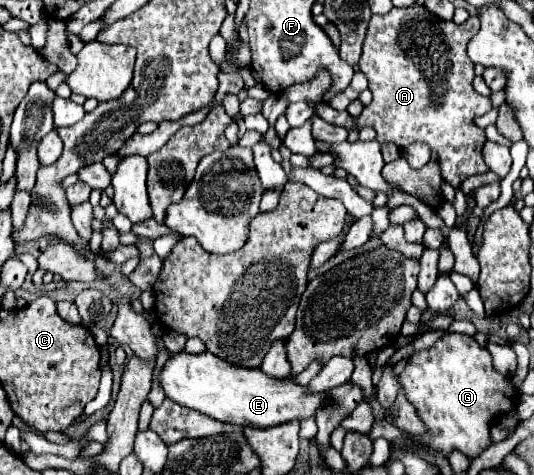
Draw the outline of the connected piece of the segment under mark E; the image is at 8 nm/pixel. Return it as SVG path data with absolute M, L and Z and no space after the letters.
M211 352L173 354L171 360L161 368L159 384L165 390L165 396L181 406L187 406L221 422L251 428L269 428L291 420L305 420L313 416L317 408L321 408L327 400L325 394L305 394L305 388L295 384L293 378L275 380L271 376L265 376L265 372L261 372L259 368L239 368L227 364Z

